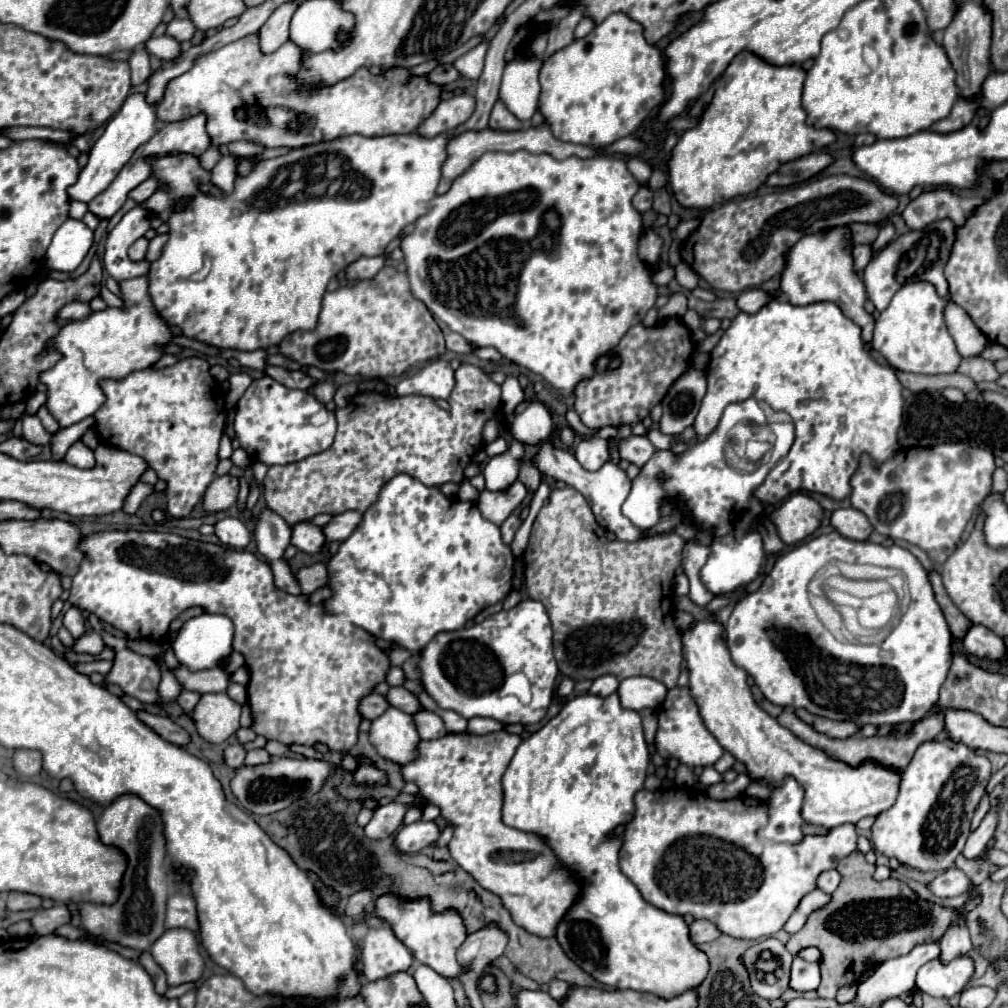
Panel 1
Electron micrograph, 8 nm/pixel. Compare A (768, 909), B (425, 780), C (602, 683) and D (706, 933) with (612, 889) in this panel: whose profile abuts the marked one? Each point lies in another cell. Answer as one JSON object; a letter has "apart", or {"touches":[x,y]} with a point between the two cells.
{"A":{"touches":[638,888]},"B":{"touches":[544,837]},"C":{"touches":[601,695]},"D":{"touches":[690,935]}}

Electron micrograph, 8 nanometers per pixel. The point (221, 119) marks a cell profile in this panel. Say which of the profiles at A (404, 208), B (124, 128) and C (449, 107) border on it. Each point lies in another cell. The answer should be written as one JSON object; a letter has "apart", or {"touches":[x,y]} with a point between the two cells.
{"A":{"touches":[353,134]},"B":{"touches":[156,115]},"C":{"touches":[428,116]}}

